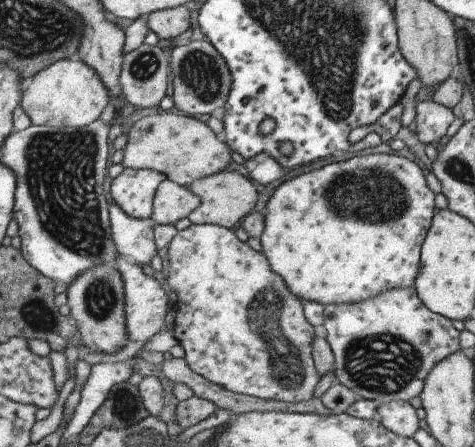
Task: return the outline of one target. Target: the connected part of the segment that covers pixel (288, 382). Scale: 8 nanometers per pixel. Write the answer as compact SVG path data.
M191 224L186 229L176 231L173 238L169 241L167 246L167 266L169 266L165 284L167 284L169 291L176 294L176 300L173 302L173 328L171 332L177 340L179 346L184 350L183 360L189 367L191 372L202 376L205 380L209 380L211 384L217 384L221 388L225 388L232 393L239 393L242 395L251 395L259 399L277 400L285 403L307 401L313 396L315 384L319 382L319 374L313 366L311 342L316 336L316 330L307 322L302 310L299 298L287 288L280 276L269 268L265 256L260 252L251 250L245 241L237 239L233 230L226 229L213 224Z

